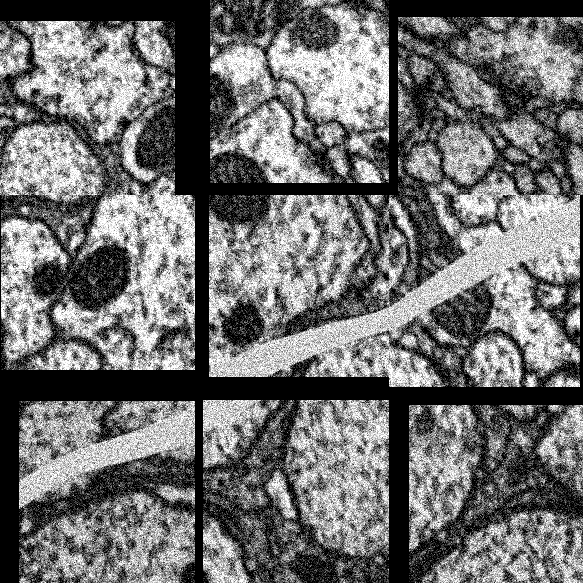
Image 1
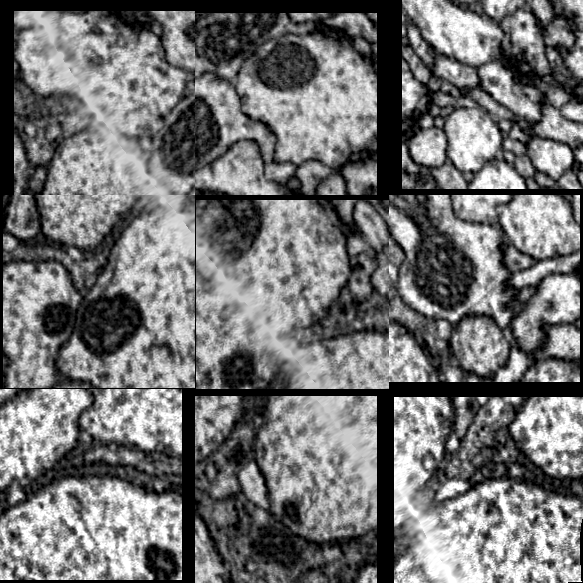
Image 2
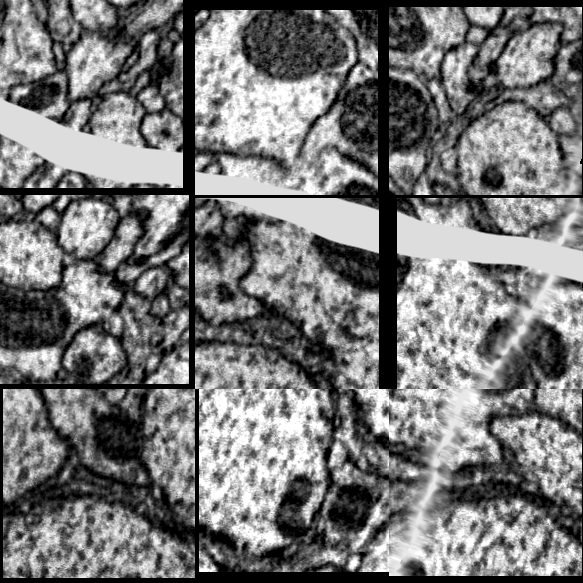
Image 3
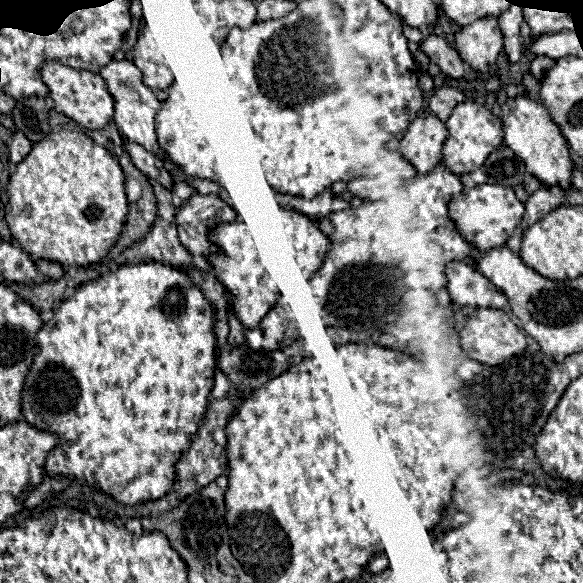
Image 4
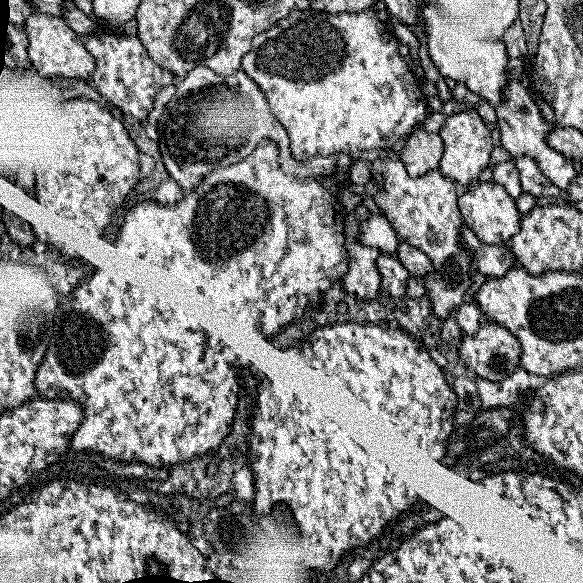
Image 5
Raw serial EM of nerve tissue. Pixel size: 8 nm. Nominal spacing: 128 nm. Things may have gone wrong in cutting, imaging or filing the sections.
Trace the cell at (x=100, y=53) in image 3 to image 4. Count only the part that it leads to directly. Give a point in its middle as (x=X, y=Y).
(x=529, y=131)

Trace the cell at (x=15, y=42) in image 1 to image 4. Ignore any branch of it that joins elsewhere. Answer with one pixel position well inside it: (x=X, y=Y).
(x=84, y=96)

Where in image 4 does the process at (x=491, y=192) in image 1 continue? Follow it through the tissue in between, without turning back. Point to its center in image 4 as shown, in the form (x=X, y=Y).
(x=486, y=215)

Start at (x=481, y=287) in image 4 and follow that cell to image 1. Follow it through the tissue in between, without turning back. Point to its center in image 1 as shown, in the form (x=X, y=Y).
(x=368, y=178)

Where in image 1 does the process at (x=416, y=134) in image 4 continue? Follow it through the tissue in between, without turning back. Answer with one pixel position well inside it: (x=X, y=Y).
(x=423, y=163)

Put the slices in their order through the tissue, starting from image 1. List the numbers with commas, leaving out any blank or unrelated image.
1, 2, 5, 3, 4

